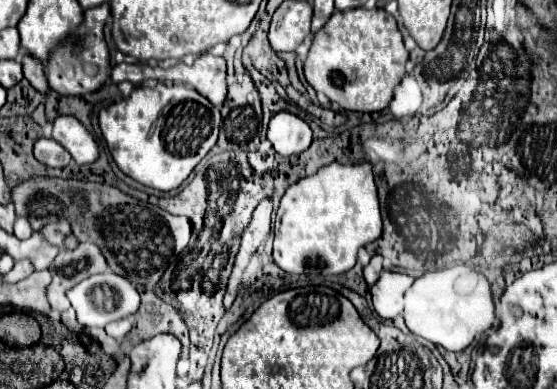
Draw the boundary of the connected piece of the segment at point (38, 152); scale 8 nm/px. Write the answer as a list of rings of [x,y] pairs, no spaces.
[[[39,137],[33,145],[33,155],[39,163],[47,167],[65,167],[71,161],[71,155],[67,149],[63,149],[55,139]]]

